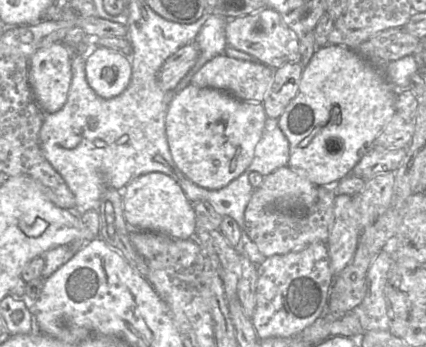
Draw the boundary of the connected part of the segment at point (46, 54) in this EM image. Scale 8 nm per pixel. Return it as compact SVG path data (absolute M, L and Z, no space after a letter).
M57 42L39 49L29 60L29 84L46 114L59 111L67 100L72 78L72 55L68 46Z

